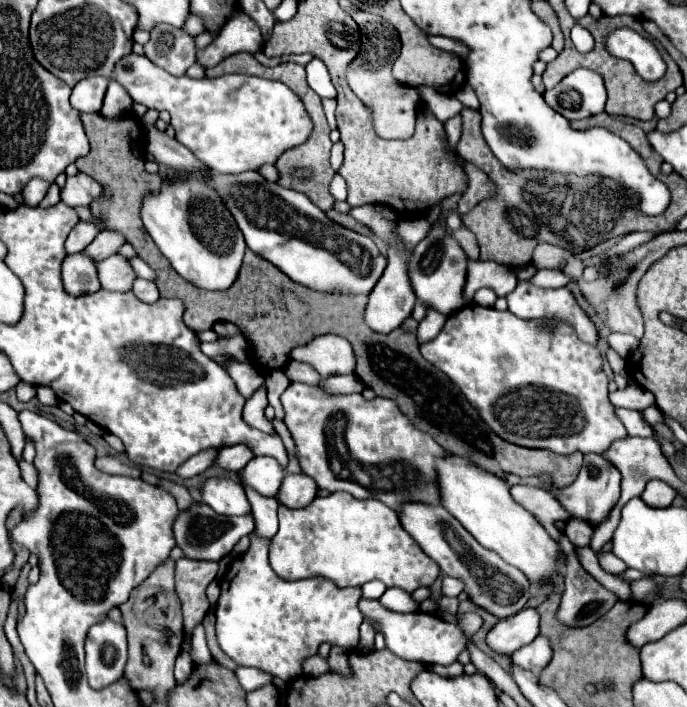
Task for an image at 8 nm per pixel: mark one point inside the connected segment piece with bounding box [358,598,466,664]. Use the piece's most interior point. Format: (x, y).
(426, 638)

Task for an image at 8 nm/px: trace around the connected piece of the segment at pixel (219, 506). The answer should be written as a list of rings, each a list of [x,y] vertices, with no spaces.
[[[208,478],[202,484],[202,502],[218,514],[250,514],[250,504],[242,484],[232,478]]]

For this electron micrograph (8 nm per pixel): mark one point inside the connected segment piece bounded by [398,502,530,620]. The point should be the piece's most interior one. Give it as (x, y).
(493, 584)

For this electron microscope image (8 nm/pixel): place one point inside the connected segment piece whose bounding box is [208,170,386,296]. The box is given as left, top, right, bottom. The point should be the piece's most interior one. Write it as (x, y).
(282, 225)

